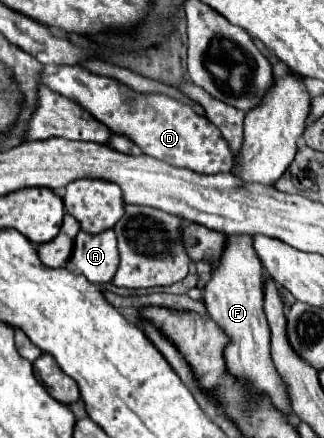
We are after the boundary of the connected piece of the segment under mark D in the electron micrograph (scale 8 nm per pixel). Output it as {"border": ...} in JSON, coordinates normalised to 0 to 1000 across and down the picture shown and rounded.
{"border":[[[179,148],[179,167],[130,162],[123,180],[160,208],[241,231],[265,253],[284,258],[309,281],[321,281],[352,304],[395,308],[438,349],[525,372],[537,381],[574,381],[605,395],[698,395],[722,381],[722,354],[704,340],[679,295],[654,285],[636,267],[605,263],[580,240],[537,231],[500,212],[457,212],[401,226],[401,208],[340,176],[284,171],[247,148]]]}

